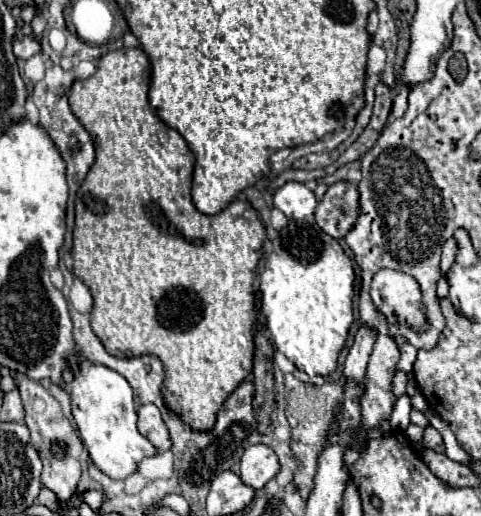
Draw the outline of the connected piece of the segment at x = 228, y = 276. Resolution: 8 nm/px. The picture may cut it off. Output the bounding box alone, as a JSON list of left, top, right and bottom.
[68,48,266,430]

